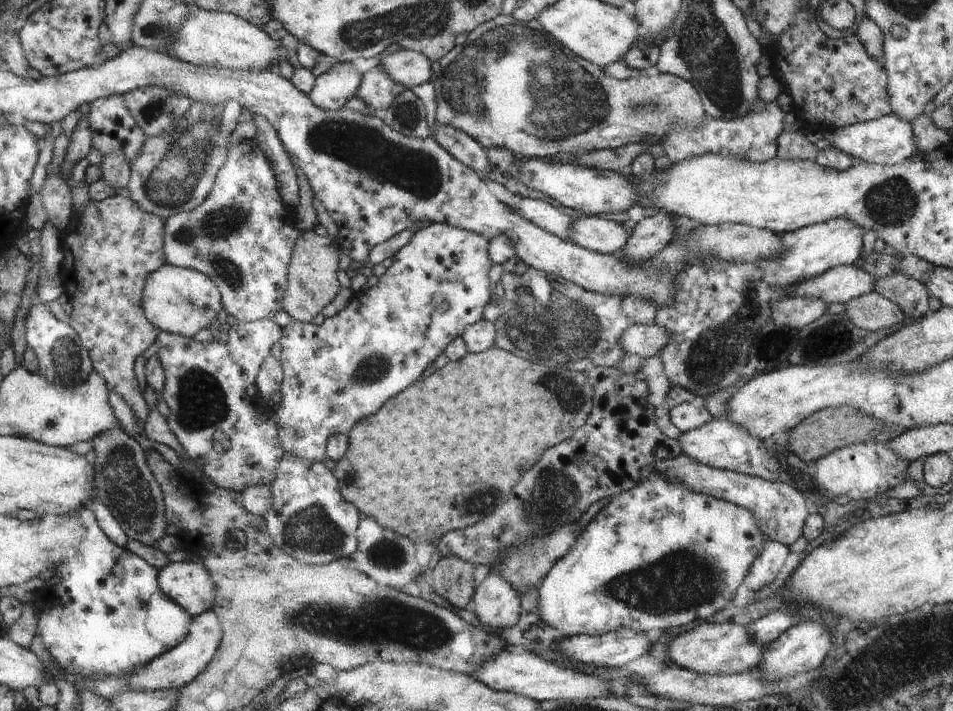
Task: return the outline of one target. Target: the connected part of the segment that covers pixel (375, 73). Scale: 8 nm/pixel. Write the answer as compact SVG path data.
M379 65L362 75L357 98L372 110L386 110L400 92L402 88L394 86L393 80L386 76Z

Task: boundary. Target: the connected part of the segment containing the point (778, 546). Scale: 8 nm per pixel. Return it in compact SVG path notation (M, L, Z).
M766 538L761 553L754 559L752 568L746 577L746 586L754 592L758 591L760 586L764 588L764 584L772 582L778 576L780 568L784 566L786 556L788 556L786 545Z

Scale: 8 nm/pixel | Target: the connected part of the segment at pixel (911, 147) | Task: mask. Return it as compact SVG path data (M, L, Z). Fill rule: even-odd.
M894 112L868 122L839 127L834 132L825 133L824 138L832 147L840 149L853 158L879 165L900 165L918 152L909 120L901 119Z

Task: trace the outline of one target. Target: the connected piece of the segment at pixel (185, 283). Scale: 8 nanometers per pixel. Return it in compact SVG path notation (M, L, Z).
M168 262L152 274L147 282L145 309L148 318L163 331L193 337L214 324L220 310L225 309L224 295L210 275Z

